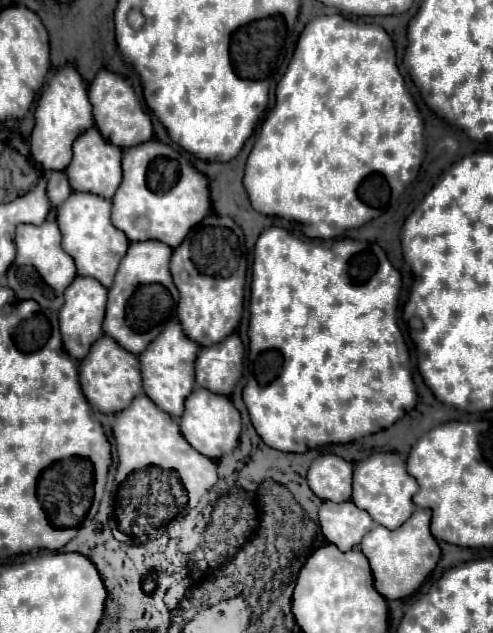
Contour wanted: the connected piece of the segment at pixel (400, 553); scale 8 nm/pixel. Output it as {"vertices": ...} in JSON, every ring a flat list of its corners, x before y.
{"vertices":[[416,510,404,526,388,530,384,526,374,526,360,542,362,554,368,558,374,586,386,600,412,596,426,576,434,570,440,558,440,546,430,534,430,510]]}

